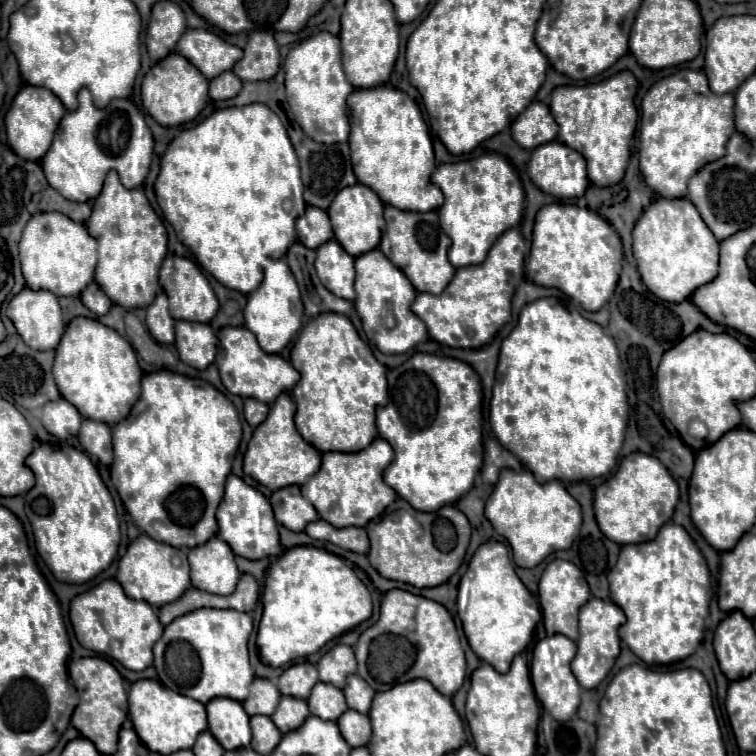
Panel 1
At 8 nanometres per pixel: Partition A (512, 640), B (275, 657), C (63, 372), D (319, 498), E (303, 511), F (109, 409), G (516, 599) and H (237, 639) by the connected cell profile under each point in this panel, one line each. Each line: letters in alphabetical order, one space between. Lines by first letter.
A G
B
C F
D
E
H

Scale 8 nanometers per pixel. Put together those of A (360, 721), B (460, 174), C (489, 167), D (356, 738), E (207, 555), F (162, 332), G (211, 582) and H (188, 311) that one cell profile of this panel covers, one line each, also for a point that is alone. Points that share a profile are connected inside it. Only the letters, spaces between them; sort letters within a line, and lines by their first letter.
A D
B C
E G
F
H

